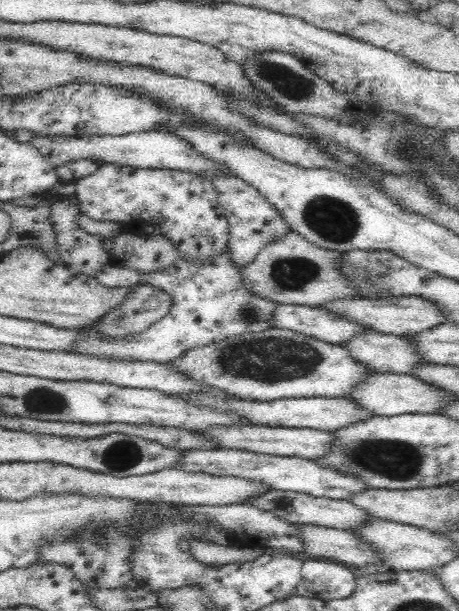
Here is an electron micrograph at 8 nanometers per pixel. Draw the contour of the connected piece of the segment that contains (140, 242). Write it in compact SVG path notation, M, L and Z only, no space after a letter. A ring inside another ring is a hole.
M125 233L107 242L110 253L109 264L130 268L135 272L153 272L167 268L177 256L180 256L177 245L166 236L137 236Z

